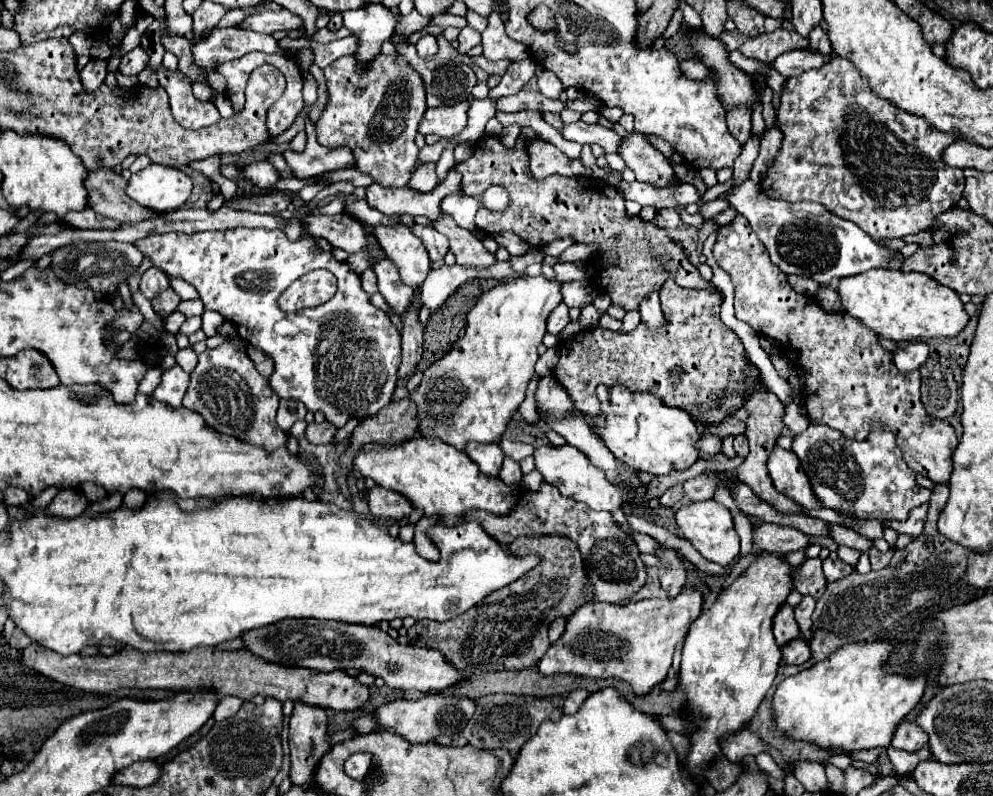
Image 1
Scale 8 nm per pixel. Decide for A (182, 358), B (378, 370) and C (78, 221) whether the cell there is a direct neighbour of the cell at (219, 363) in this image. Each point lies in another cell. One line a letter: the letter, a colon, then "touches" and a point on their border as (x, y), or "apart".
A: touches (195, 365)
B: touches (273, 388)
C: apart

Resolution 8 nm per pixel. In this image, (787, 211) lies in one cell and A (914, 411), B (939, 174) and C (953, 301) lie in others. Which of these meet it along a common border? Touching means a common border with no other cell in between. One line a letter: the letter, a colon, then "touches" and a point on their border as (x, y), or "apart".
A: touches (761, 242)
B: touches (825, 208)
C: touches (868, 270)

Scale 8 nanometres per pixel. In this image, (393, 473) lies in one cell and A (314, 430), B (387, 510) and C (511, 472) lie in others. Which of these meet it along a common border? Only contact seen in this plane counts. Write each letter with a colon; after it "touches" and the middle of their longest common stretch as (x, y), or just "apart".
A: apart
B: touches (398, 493)
C: touches (506, 482)

